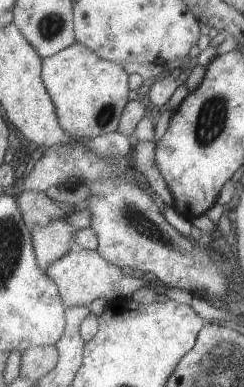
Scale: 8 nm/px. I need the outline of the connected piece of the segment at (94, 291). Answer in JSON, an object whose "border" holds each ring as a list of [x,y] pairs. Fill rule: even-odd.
{"border":[[[76,245],[70,253],[67,253],[52,265],[52,269],[48,269],[47,274],[52,278],[52,281],[59,285],[60,293],[63,297],[63,302],[69,307],[88,307],[92,301],[98,297],[108,297],[115,301],[122,298],[120,285],[124,283],[124,273],[120,266],[104,259],[98,253],[98,250],[86,250]]]}

